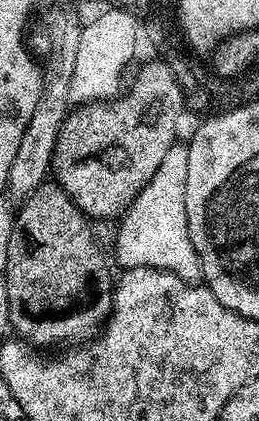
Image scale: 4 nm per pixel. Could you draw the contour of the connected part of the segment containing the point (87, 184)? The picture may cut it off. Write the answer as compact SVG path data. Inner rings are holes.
M154 65L142 72L142 81L126 100L118 104L103 105L91 102L79 104L66 114L66 121L58 127L58 137L54 147L52 176L58 187L63 188L78 209L87 218L110 220L121 217L130 203L144 190L152 178L153 170L161 160L170 143L173 132L174 112L177 111L178 90L170 79L170 73Z

